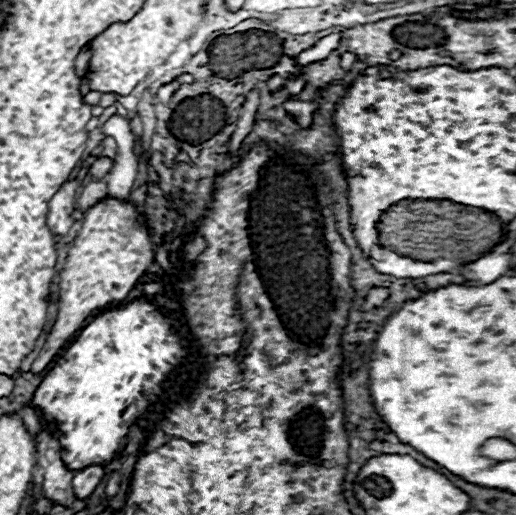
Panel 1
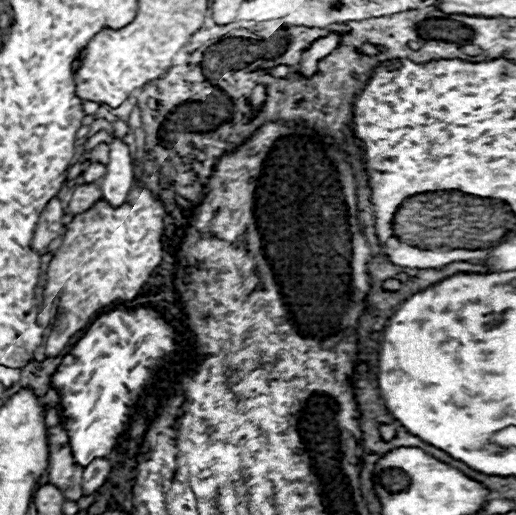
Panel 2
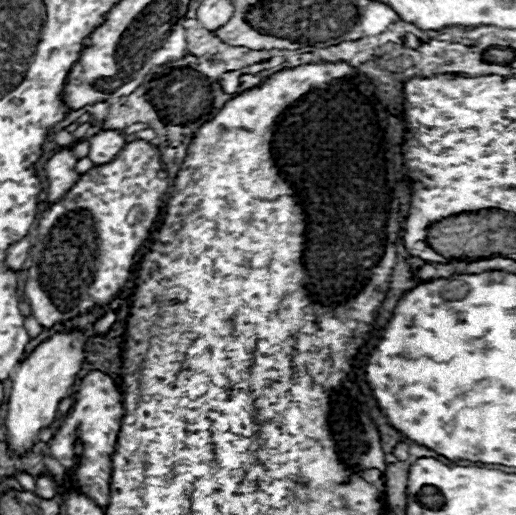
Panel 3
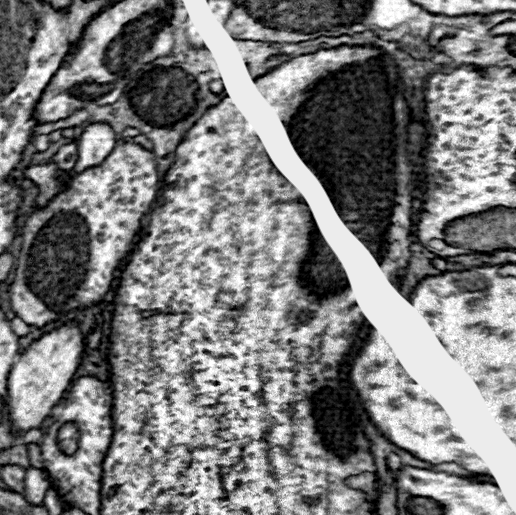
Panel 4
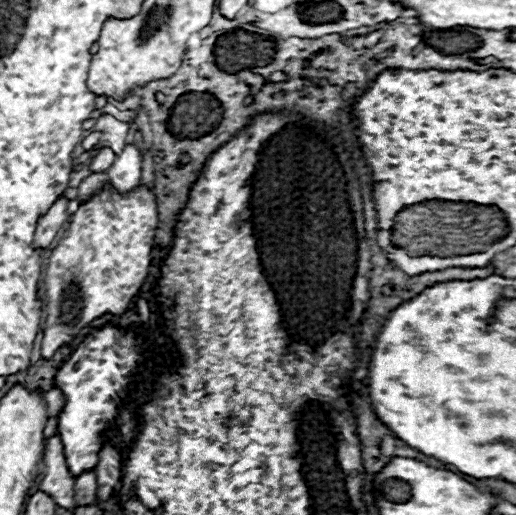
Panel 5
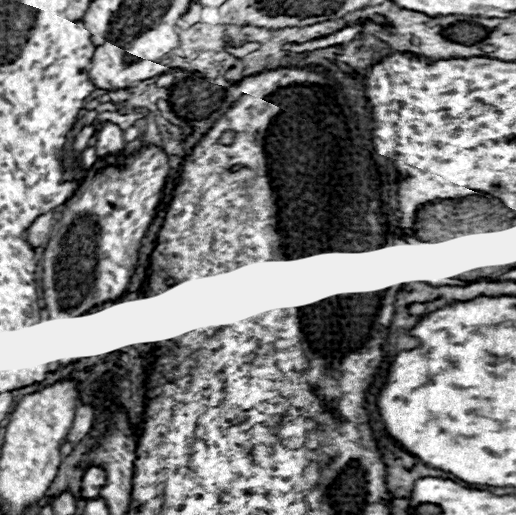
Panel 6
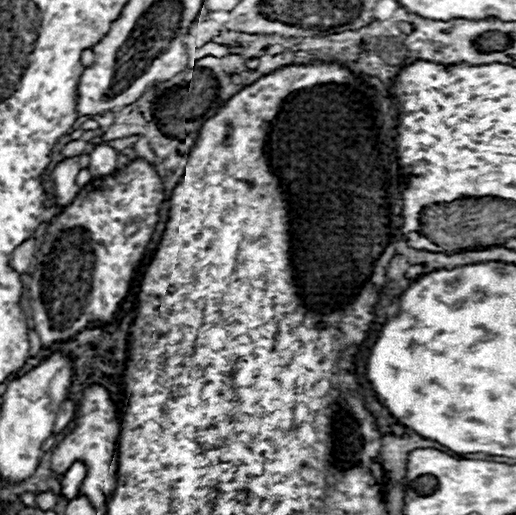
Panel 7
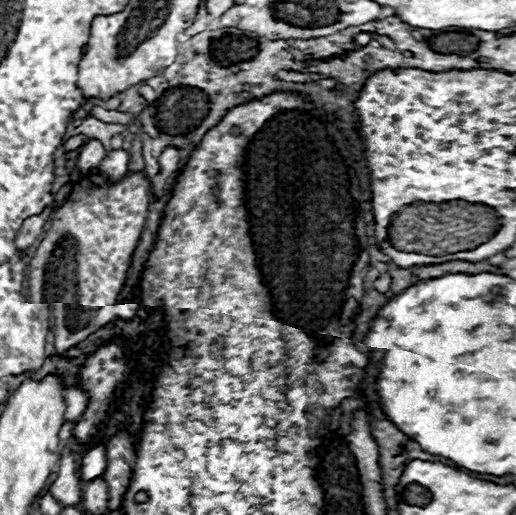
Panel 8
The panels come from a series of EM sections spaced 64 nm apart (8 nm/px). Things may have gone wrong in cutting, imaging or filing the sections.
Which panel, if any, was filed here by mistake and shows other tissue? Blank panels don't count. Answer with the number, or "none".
none

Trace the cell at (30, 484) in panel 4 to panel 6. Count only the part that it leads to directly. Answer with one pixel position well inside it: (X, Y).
(65, 507)

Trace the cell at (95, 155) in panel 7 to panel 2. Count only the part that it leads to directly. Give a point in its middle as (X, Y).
(96, 170)

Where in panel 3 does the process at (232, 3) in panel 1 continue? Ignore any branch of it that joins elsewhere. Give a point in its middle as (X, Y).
(216, 11)

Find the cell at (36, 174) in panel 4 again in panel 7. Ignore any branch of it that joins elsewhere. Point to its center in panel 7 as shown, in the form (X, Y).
(63, 174)

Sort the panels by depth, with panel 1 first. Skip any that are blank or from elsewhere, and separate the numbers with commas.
1, 2, 5, 8, 6, 7, 3, 4

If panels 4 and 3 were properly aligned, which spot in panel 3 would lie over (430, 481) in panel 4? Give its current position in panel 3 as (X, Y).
(443, 473)

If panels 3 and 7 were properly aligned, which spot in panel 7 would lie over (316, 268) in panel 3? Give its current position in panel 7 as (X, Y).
(319, 258)

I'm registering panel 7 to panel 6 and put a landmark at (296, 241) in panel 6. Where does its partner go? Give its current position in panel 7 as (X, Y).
(294, 248)

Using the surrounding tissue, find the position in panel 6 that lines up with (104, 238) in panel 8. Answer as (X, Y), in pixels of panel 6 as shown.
(119, 223)

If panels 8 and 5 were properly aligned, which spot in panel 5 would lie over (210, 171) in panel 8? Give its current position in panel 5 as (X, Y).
(221, 173)

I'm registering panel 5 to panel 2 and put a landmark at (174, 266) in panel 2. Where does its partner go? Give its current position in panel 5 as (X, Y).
(166, 274)

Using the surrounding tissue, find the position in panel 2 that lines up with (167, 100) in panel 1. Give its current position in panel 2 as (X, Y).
(159, 108)

